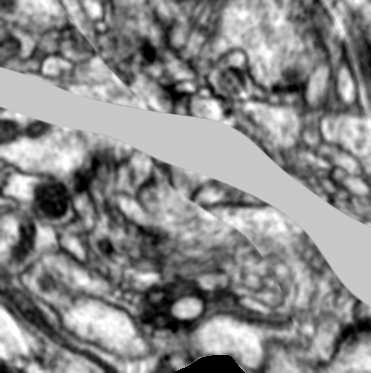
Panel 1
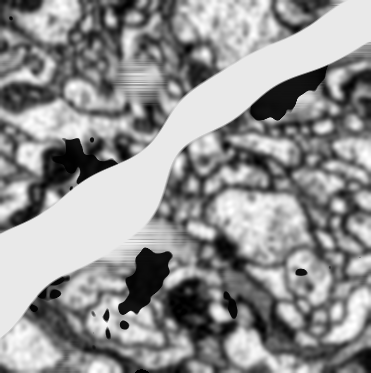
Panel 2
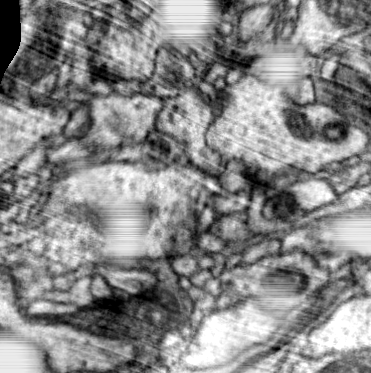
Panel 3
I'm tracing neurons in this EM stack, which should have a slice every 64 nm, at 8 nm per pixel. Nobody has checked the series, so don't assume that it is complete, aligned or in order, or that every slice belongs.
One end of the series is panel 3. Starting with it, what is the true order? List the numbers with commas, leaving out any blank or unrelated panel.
3, 1, 2

